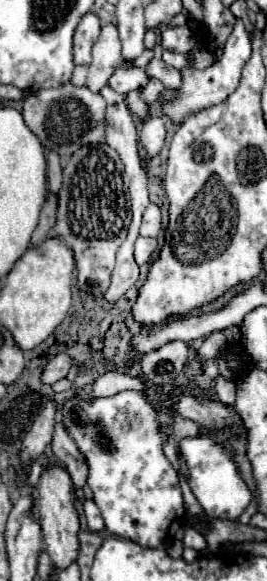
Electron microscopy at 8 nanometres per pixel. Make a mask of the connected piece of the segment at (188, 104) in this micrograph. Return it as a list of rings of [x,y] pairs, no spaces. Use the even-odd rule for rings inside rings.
[[[237,19],[235,29],[233,29],[233,33],[229,35],[229,39],[227,39],[227,43],[225,43],[221,61],[215,61],[209,69],[203,69],[203,71],[191,69],[191,67],[187,65],[186,54],[163,50],[163,61],[183,73],[181,91],[177,91],[177,93],[171,97],[171,101],[163,99],[163,103],[161,103],[163,115],[171,117],[173,121],[183,121],[183,119],[185,119],[187,115],[191,115],[191,113],[197,113],[197,111],[201,111],[201,109],[205,109],[205,107],[211,107],[211,105],[217,105],[217,103],[225,101],[227,95],[237,89],[237,83],[239,83],[239,79],[241,79],[241,69],[243,69],[243,65],[249,61],[249,57],[251,57],[251,35],[249,35],[249,31],[245,29],[245,25],[243,25],[241,19]]]

